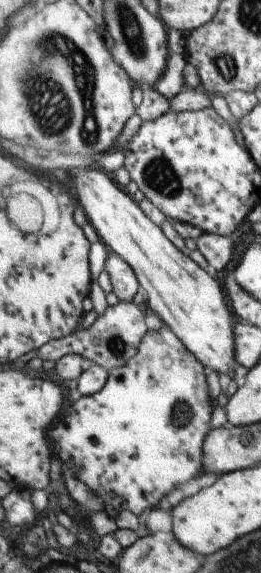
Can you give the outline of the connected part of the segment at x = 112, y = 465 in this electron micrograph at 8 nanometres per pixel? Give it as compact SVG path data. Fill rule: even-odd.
M164 325L159 330L150 330L145 339L142 340L138 353L130 360L126 365L118 367L113 371L109 371L108 383L104 385L102 391L94 393L94 395L81 396L78 400L72 403L70 409L62 413L57 420L57 423L50 429L50 437L52 437L53 448L56 453L59 451L65 451L70 455L68 459L68 467L66 467L66 476L70 475L74 479L80 479L82 483L86 483L96 495L100 495L104 501L106 501L105 510L112 519L116 519L122 511L130 511L136 516L142 515L146 509L154 509L162 503L164 497L172 495L176 489L180 489L182 485L198 479L206 474L204 469L204 444L206 436L212 431L212 421L214 421L214 410L212 403L210 402L210 387L208 387L208 381L206 381L206 375L204 375L206 367L202 361L198 361L198 357L184 345L183 341L174 333L173 329Z

